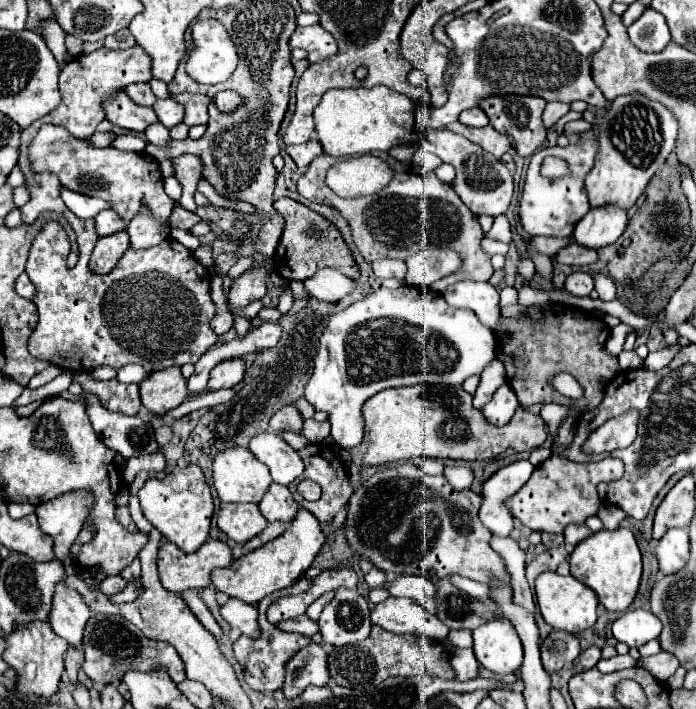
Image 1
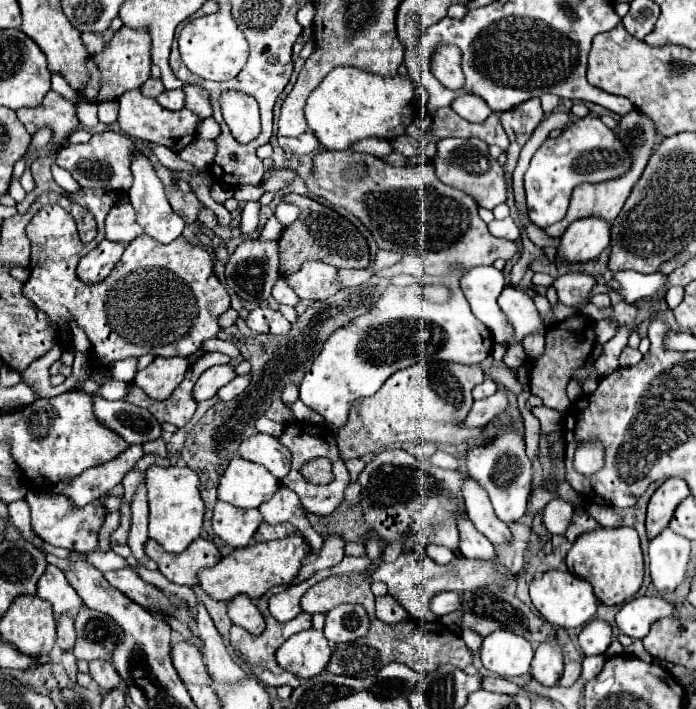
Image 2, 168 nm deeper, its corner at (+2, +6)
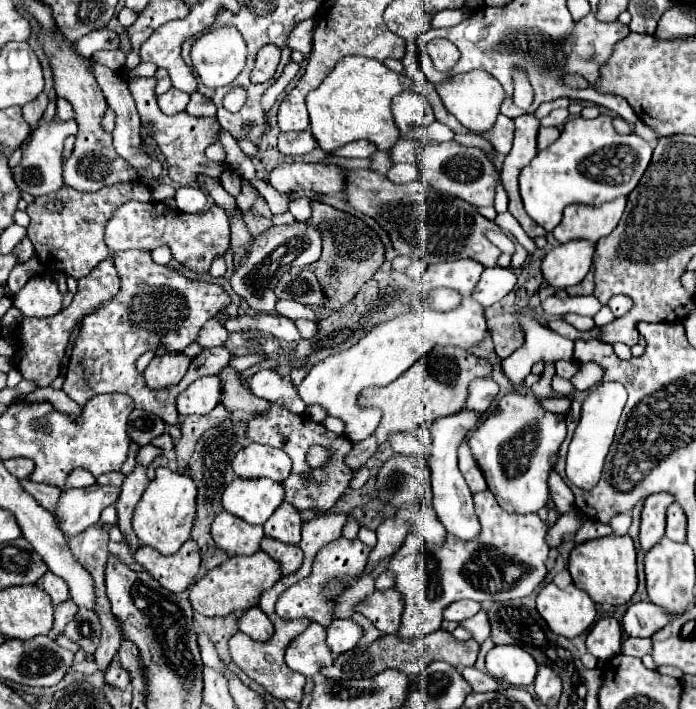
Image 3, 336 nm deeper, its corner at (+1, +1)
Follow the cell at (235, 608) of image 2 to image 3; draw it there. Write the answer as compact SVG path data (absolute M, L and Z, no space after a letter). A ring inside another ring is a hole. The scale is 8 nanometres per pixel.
M249 608L243 612L243 616L239 618L239 630L247 636L251 636L253 640L265 642L273 636L273 624L271 620L261 612L261 608Z

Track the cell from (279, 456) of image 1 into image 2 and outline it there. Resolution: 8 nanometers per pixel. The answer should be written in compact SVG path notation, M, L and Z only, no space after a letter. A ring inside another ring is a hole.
M256 433L248 437L238 447L238 455L246 461L264 465L276 479L286 477L286 473L290 471L290 451L272 435Z

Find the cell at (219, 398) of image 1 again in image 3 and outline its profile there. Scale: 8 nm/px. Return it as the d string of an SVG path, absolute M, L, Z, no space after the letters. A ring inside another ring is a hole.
M259 370L257 374L253 374L247 382L247 388L255 396L265 398L271 404L279 404L293 414L305 412L305 404L299 398L297 388L291 382L285 382L283 378L279 378L279 374L275 374L273 370Z

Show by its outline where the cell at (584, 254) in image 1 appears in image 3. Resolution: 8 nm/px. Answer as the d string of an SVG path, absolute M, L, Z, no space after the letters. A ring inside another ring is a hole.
M523 114L515 118L513 148L507 154L501 168L501 184L509 196L509 212L517 218L517 222L529 234L529 238L547 236L547 232L525 212L517 184L521 168L525 168L537 154L537 132L539 132L539 120L535 118L535 114Z

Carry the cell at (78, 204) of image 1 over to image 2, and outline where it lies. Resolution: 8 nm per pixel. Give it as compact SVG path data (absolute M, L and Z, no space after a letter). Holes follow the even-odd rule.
M56 163L52 165L52 177L54 177L54 181L56 181L62 189L66 189L66 191L70 191L70 193L74 193L74 191L80 189L80 185L72 179L72 175L70 175L66 169L58 167Z

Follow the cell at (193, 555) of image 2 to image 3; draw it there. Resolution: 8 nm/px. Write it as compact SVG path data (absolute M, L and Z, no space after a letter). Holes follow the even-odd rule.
M187 540L177 554L173 556L163 556L155 548L141 546L135 552L135 560L145 566L145 570L167 590L179 594L187 590L199 572L201 566L201 548L193 542Z

